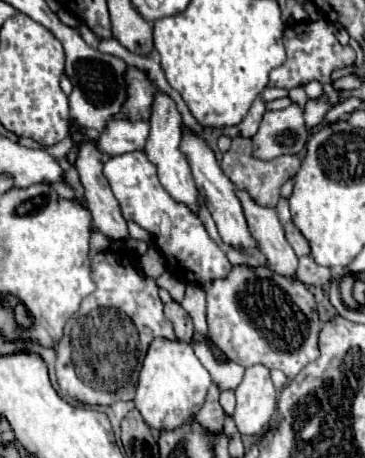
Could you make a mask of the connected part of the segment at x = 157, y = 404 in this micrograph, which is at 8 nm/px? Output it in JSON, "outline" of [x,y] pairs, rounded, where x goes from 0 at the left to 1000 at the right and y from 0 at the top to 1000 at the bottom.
{"outline":[[[422,740],[405,775],[389,793],[367,884],[395,910],[395,924],[433,941],[471,941],[504,928],[521,910],[532,910],[564,871],[575,845],[575,814],[532,775],[521,749],[466,745],[466,740]]]}

